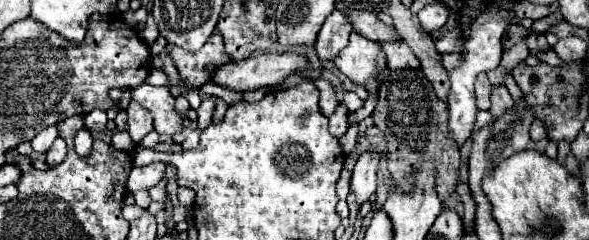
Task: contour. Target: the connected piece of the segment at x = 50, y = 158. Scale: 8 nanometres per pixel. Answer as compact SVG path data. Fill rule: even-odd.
M57 137L57 139L55 139L55 143L53 143L53 147L47 151L47 159L45 159L45 163L47 163L49 167L57 167L57 165L59 165L59 161L63 161L63 159L65 159L65 155L67 155L65 141L63 141L61 137Z

